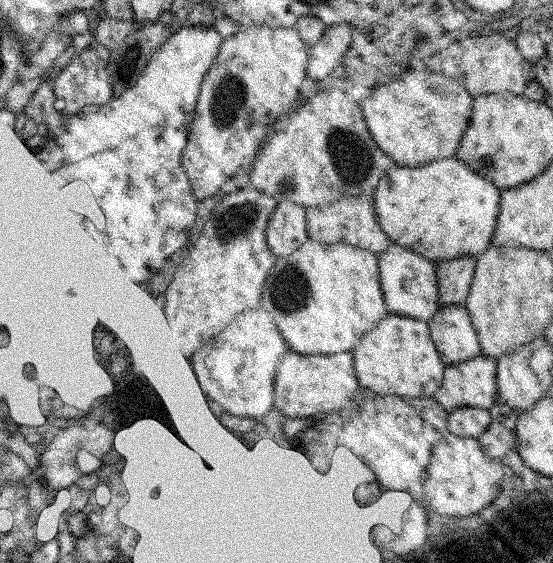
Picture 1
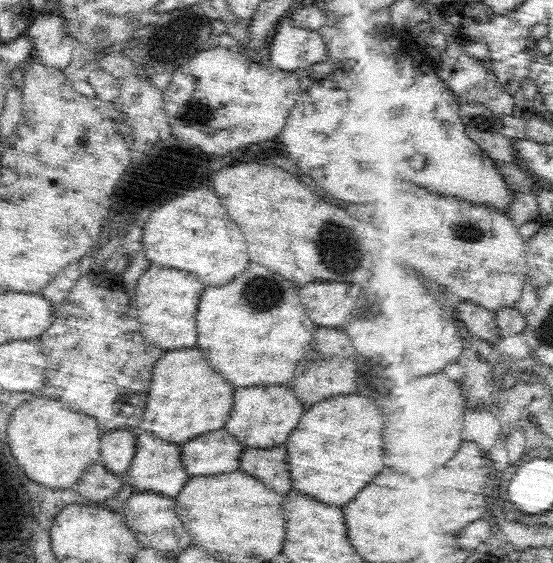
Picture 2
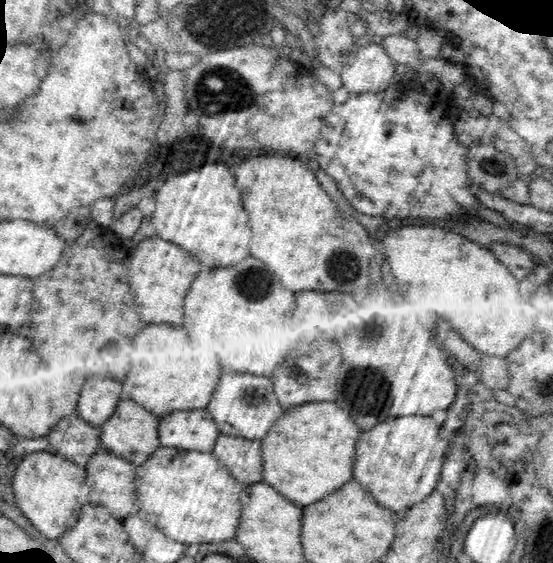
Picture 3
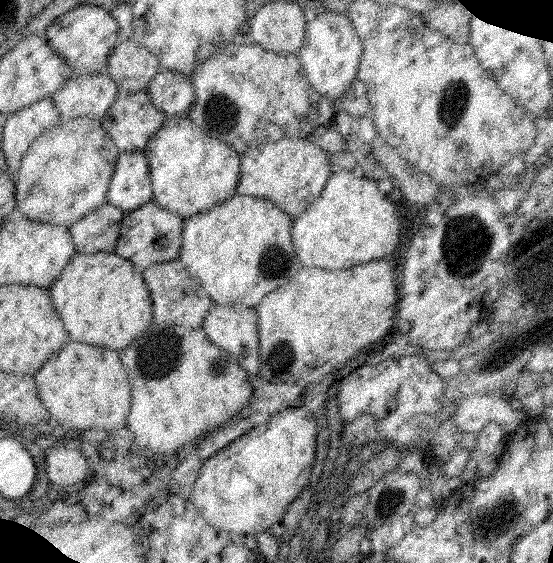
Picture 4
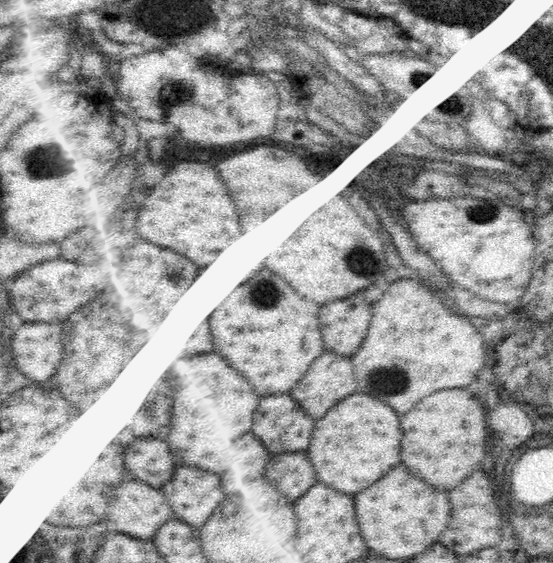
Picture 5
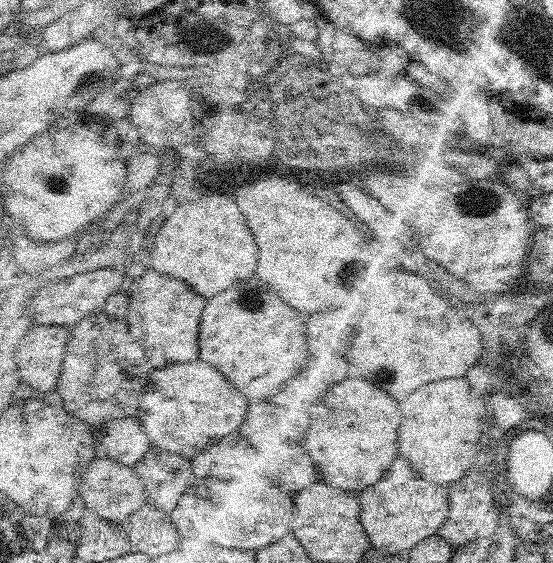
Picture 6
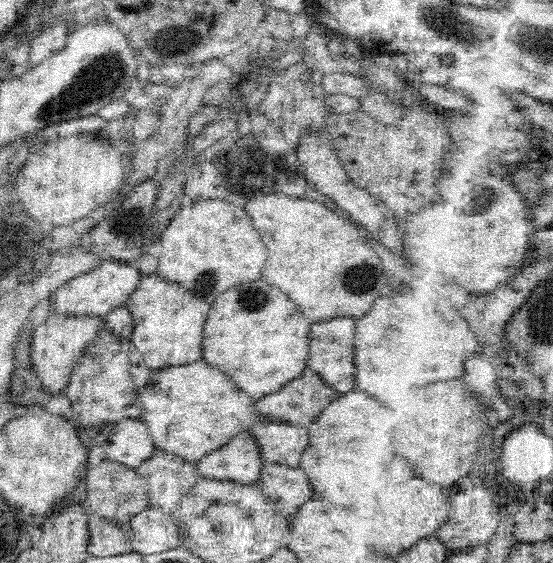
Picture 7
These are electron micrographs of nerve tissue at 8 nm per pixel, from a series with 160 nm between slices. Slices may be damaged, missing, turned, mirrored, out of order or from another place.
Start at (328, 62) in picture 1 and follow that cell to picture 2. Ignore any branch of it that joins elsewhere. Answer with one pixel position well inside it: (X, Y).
(481, 322)

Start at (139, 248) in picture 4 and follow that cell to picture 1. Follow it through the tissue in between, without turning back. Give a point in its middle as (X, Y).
(409, 286)

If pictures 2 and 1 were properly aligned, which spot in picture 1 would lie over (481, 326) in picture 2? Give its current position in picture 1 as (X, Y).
(313, 69)

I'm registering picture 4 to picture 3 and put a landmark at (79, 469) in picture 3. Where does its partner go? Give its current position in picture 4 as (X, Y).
(104, 64)

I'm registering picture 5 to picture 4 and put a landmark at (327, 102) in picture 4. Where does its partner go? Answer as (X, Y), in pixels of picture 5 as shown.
(83, 282)

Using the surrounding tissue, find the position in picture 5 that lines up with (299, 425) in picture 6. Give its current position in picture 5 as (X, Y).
(305, 437)

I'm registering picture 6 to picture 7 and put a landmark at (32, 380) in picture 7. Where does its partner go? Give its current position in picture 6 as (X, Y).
(31, 380)

